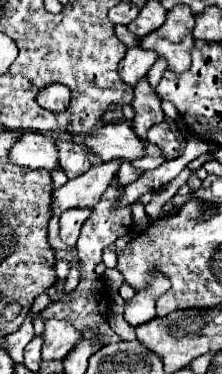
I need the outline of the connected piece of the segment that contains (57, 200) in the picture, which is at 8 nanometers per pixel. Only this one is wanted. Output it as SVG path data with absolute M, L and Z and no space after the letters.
M102 162L92 166L82 176L68 180L52 194L52 214L60 216L68 208L92 208L118 174L122 162Z

